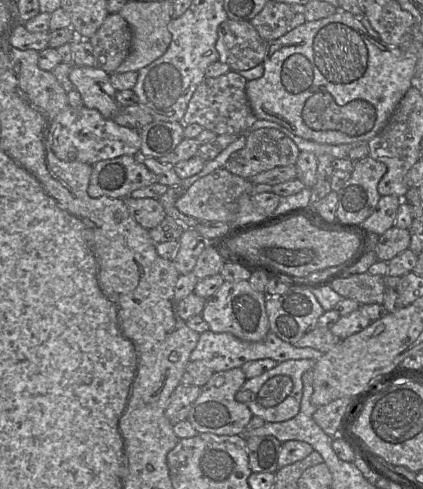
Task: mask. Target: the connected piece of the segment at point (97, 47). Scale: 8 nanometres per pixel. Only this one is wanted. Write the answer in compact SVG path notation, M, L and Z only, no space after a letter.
M120 13L108 14L89 42L95 53L96 67L112 74L130 53L131 27Z

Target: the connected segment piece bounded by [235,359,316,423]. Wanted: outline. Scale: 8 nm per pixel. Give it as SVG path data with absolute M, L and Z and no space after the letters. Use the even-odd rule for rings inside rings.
M301 359L277 363L277 366L271 370L257 377L246 379L235 396L237 401L251 410L253 415L271 423L290 420L299 413L304 387L302 377L304 373L314 368L316 361Z

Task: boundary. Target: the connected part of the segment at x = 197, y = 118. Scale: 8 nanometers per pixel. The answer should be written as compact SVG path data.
M229 71L219 77L205 77L196 88L189 101L182 123L199 124L207 129L222 134L244 134L257 120L246 95L247 80L236 71Z

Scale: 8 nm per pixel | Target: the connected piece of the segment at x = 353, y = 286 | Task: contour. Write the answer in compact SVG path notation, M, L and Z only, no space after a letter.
M367 273L351 274L349 277L333 281L330 287L341 297L361 304L382 304L385 293L383 276Z

